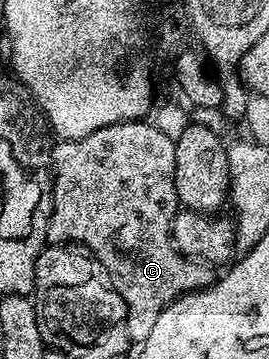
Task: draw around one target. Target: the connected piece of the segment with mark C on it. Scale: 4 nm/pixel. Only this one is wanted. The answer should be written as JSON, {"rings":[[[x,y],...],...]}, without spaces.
{"rings":[[[125,120],[122,124],[112,124],[103,130],[95,130],[95,134],[87,134],[87,138],[78,140],[57,140],[52,145],[53,153],[53,209],[49,219],[48,243],[53,246],[73,245],[80,246],[84,251],[90,252],[105,268],[105,273],[113,283],[114,290],[123,298],[125,303],[125,332],[130,341],[144,342],[147,334],[151,334],[159,314],[163,314],[165,307],[178,296],[186,296],[189,292],[197,292],[200,288],[209,288],[217,279],[219,272],[214,265],[205,264],[201,260],[187,258],[173,245],[169,231],[173,216],[179,211],[177,195],[175,194],[175,146],[177,141],[167,138],[152,122],[140,120]]]}

